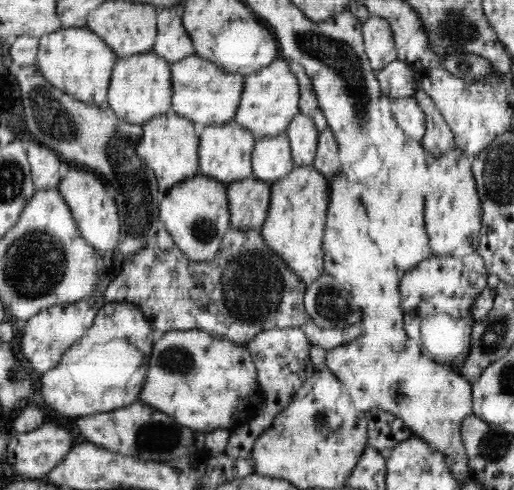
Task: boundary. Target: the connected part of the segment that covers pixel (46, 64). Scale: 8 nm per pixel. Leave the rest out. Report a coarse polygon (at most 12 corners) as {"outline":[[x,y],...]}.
{"outline":[[83,27],[40,36],[36,66],[49,84],[108,106],[118,57]]}

